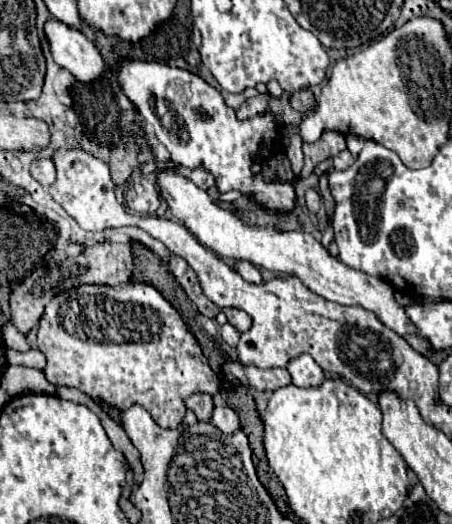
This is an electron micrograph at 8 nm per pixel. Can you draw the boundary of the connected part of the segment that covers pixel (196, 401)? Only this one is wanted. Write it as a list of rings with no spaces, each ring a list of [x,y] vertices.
[[[200,393],[200,395],[192,395],[190,397],[190,403],[186,401],[186,407],[192,409],[196,413],[198,419],[202,421],[208,421],[210,415],[212,415],[212,409],[214,409],[214,403],[212,403],[212,395],[206,395],[206,393]]]

